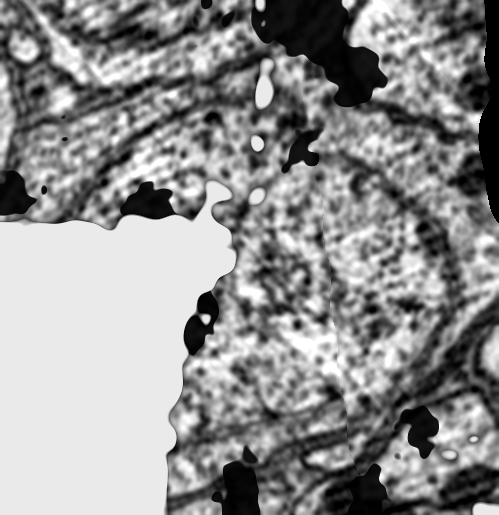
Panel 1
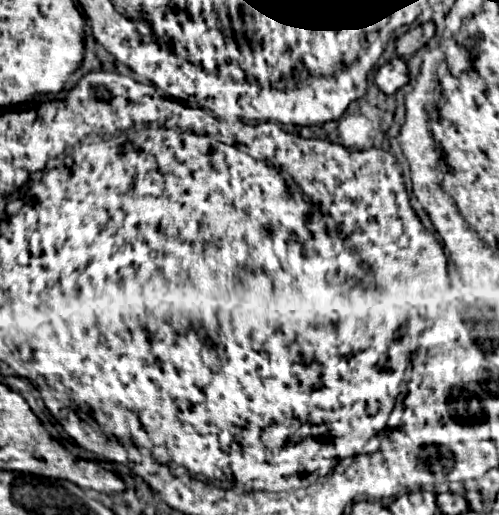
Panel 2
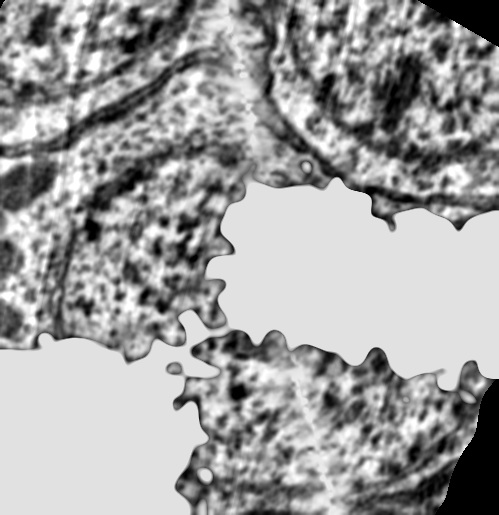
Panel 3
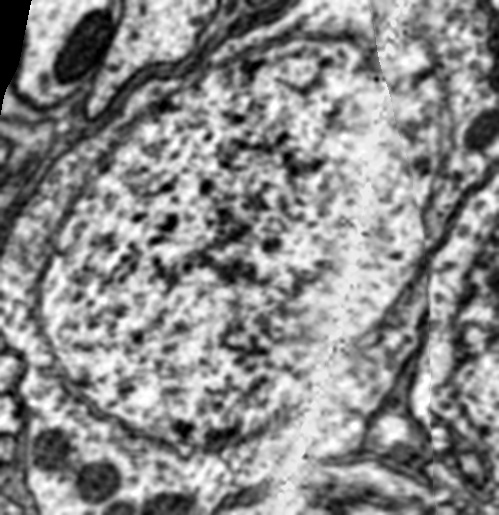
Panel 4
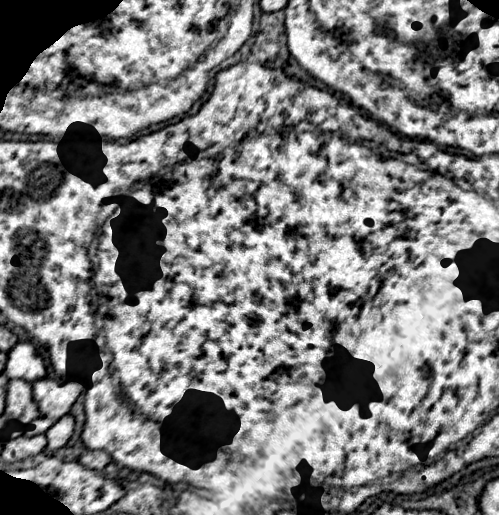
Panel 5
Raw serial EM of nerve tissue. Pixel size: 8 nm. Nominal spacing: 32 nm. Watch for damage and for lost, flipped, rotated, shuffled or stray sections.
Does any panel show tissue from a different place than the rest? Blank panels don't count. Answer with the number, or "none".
none

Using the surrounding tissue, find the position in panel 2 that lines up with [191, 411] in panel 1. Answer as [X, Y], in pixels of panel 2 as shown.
[239, 458]

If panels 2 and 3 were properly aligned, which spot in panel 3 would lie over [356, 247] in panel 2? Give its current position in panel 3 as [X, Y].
[174, 151]

